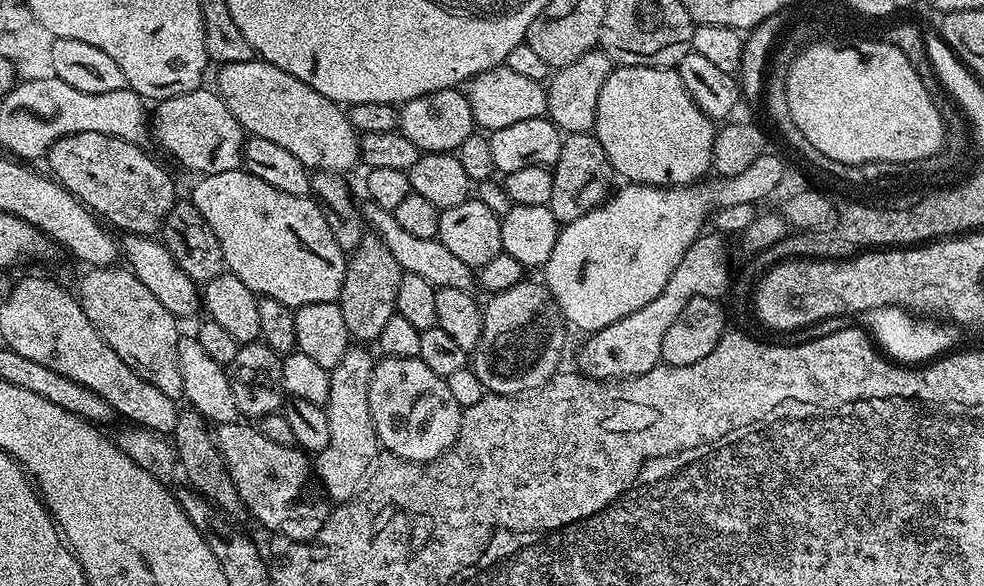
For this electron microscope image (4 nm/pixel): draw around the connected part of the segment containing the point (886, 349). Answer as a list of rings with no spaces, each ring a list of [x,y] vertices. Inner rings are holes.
[[[874,307],[872,310],[857,313],[856,318],[889,359],[909,366],[929,363],[947,355],[961,345],[959,343],[964,335],[963,328],[954,322],[942,323],[930,318],[919,318],[898,307]]]

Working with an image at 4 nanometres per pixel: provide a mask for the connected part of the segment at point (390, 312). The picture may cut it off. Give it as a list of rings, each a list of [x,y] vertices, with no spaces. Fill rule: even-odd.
[[[365,234],[360,245],[347,257],[344,266],[344,281],[340,291],[339,305],[342,318],[346,318],[346,330],[356,342],[379,341],[386,322],[397,315],[398,286],[402,269],[379,236]]]

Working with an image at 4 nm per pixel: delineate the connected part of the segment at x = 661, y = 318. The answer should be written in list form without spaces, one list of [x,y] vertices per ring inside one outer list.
[[[701,234],[696,241],[682,254],[682,262],[670,274],[670,282],[654,298],[654,302],[646,302],[642,310],[634,310],[634,314],[626,314],[626,318],[618,318],[610,326],[591,333],[584,344],[584,349],[576,356],[575,367],[592,380],[617,380],[629,376],[641,376],[661,363],[660,351],[662,338],[666,338],[666,330],[670,330],[674,318],[682,314],[686,302],[699,296],[723,297],[733,283],[733,273],[728,273],[728,252],[724,249],[725,237],[720,234]]]

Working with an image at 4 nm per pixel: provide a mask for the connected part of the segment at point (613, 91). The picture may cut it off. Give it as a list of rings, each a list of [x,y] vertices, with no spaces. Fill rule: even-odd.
[[[616,66],[602,82],[602,94],[598,94],[598,110],[596,111],[596,127],[594,135],[602,142],[602,150],[606,150],[606,158],[610,158],[610,166],[617,177],[625,176],[625,181],[634,184],[659,184],[661,186],[679,186],[695,184],[709,175],[712,166],[712,147],[718,128],[711,116],[707,116],[698,107],[690,94],[686,94],[686,86],[682,86],[682,78],[676,68],[651,68],[650,66]]]

